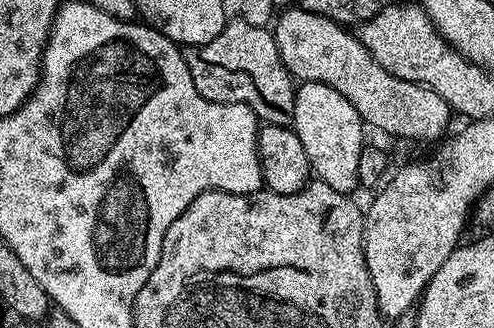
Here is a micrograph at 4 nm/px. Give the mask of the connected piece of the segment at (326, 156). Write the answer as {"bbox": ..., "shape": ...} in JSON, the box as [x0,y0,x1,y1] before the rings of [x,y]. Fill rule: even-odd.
{"bbox":[291,81,365,194],"shape":[[[304,81],[296,88],[291,120],[297,139],[301,139],[301,147],[305,147],[305,155],[309,155],[312,174],[333,187],[333,191],[354,194],[354,189],[360,188],[357,163],[365,144],[365,122],[357,115],[353,103],[349,103],[341,91],[333,91],[333,87],[325,83]]]}

